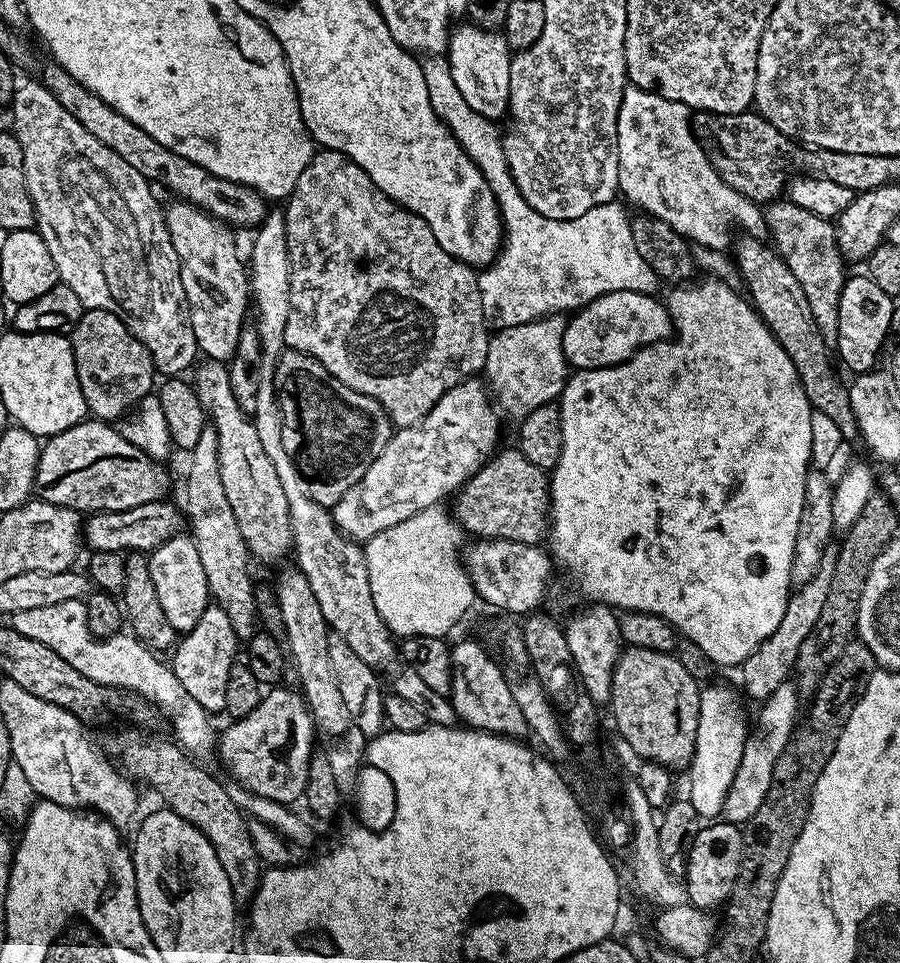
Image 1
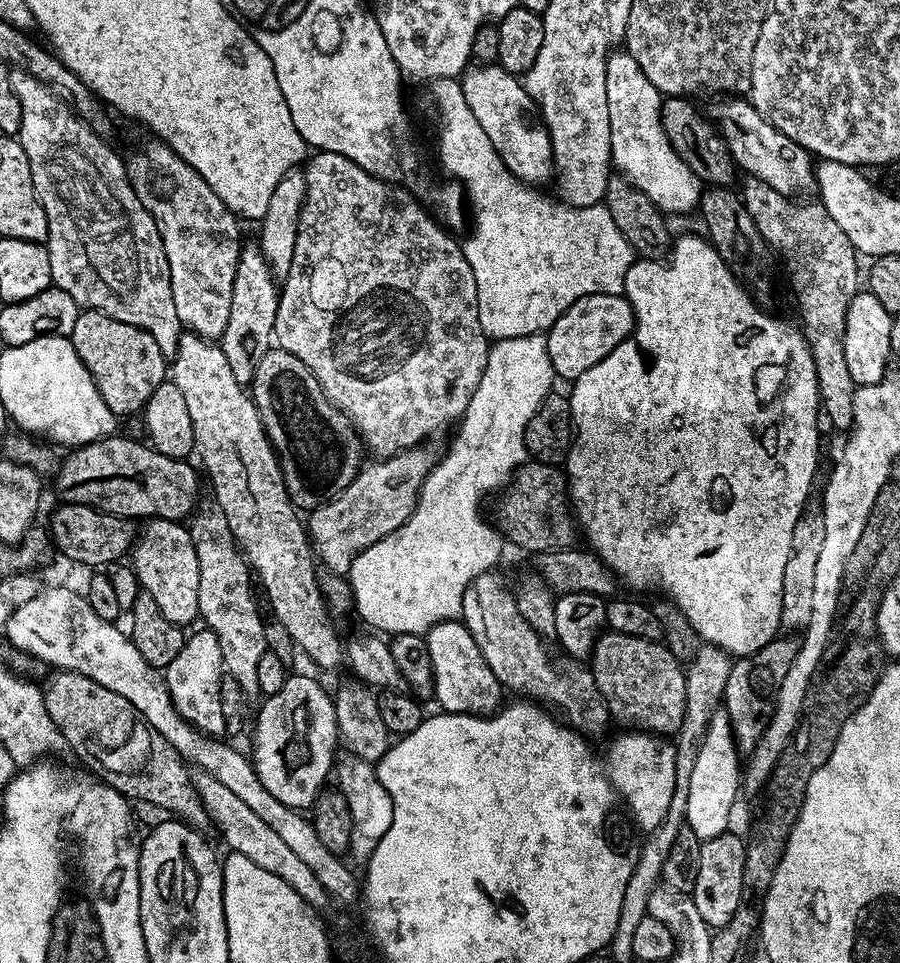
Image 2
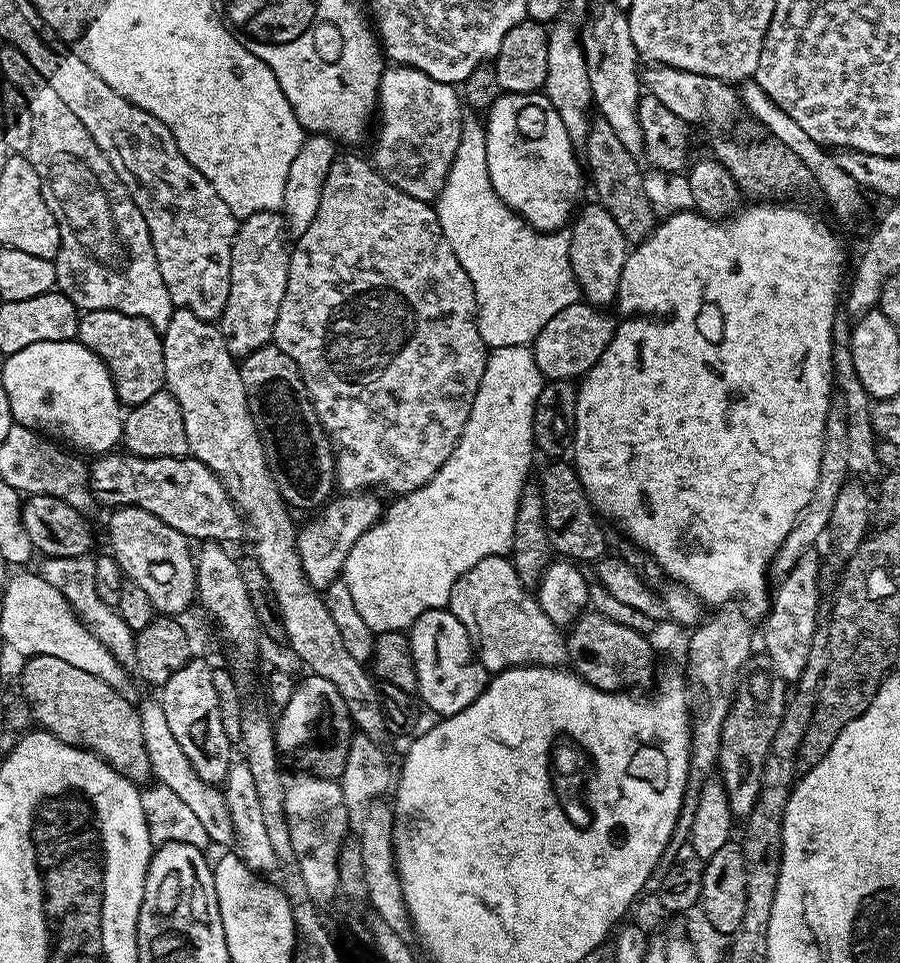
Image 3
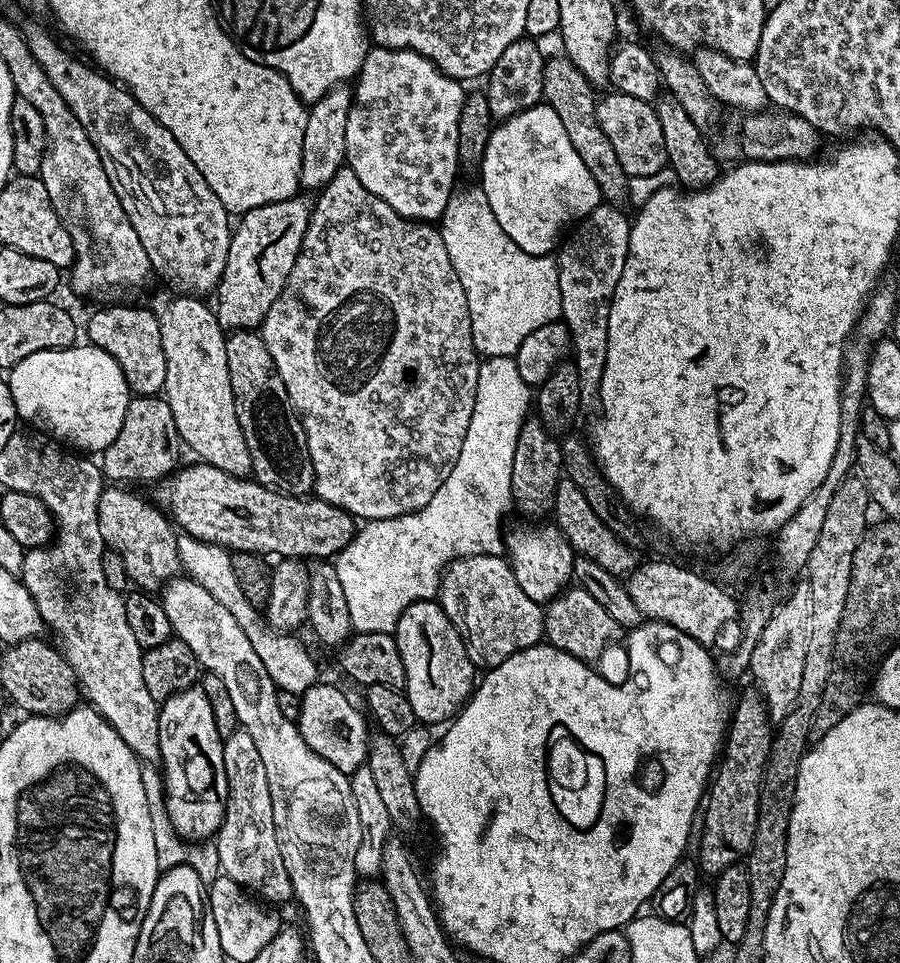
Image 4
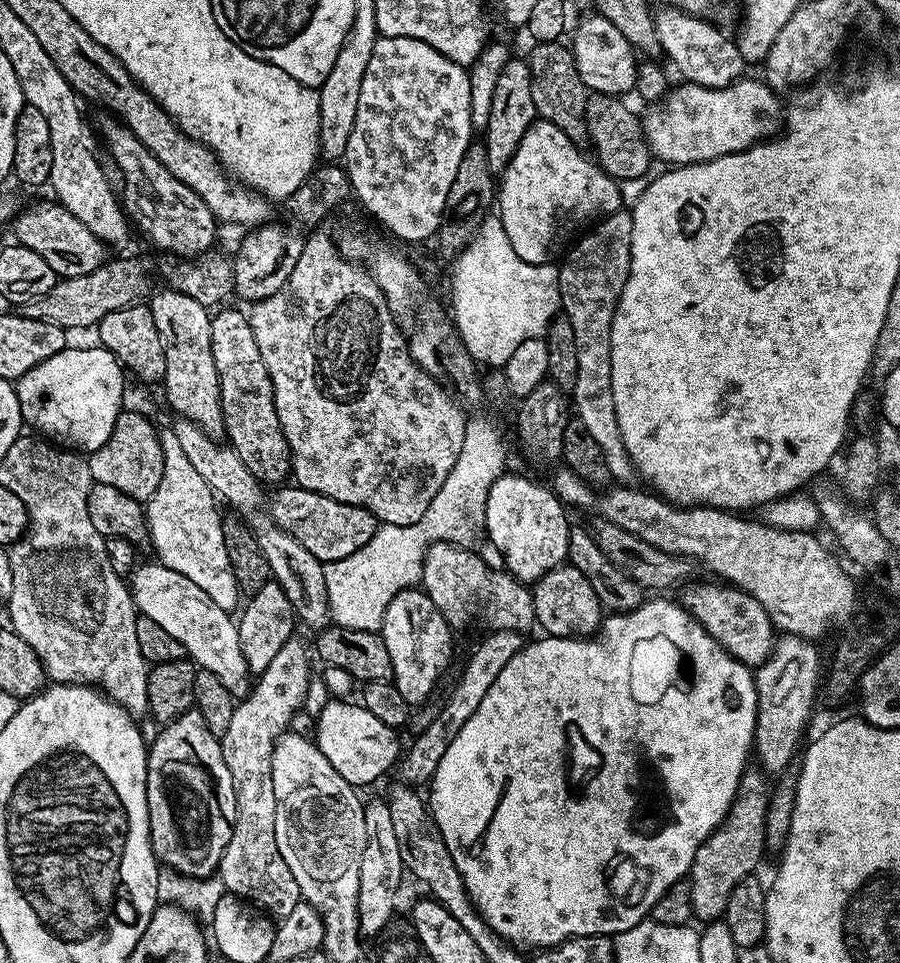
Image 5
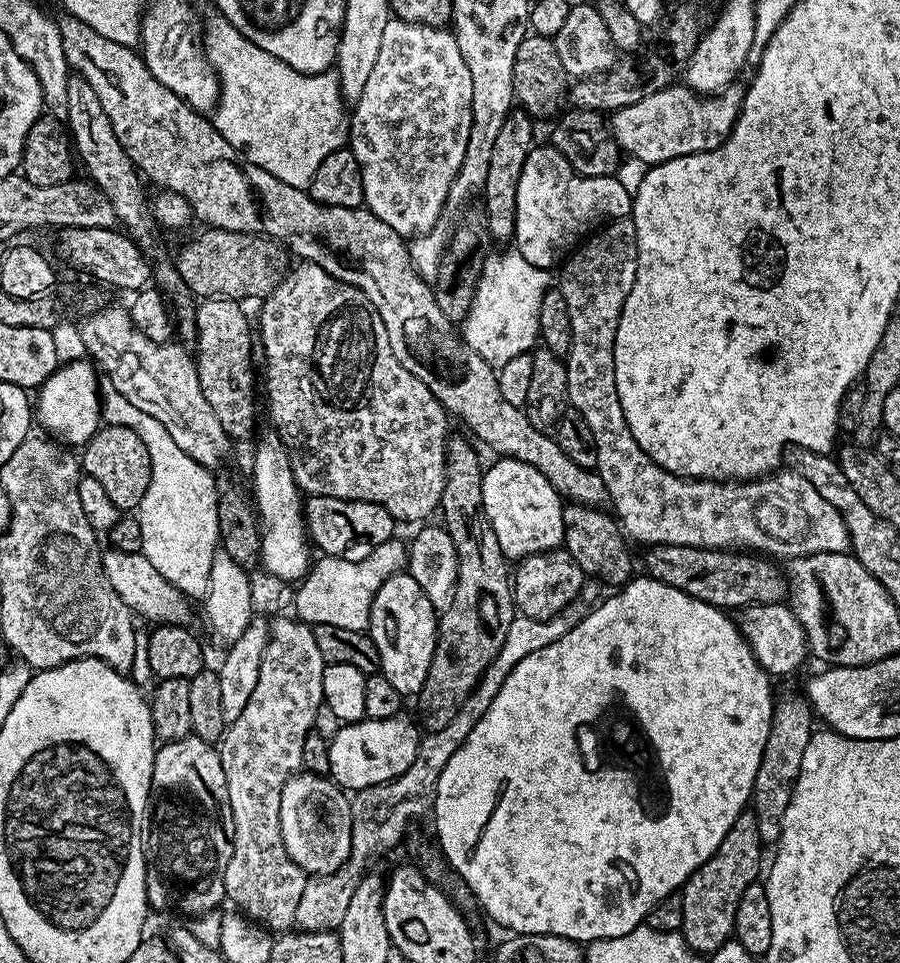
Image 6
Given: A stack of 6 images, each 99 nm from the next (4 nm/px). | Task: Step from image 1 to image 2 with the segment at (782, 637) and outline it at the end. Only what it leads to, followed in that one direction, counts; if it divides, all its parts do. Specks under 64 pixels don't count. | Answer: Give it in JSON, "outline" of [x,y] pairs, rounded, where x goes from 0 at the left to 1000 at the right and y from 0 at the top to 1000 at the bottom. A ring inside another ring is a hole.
{"outline":[[[863,663],[847,671],[847,675],[838,675],[838,679],[823,681],[814,688],[811,704],[807,704],[802,735],[810,741],[814,766],[823,782],[836,782],[839,773],[847,766],[848,759],[860,741],[869,704],[877,699],[878,687],[882,686],[886,670],[883,664]]]}

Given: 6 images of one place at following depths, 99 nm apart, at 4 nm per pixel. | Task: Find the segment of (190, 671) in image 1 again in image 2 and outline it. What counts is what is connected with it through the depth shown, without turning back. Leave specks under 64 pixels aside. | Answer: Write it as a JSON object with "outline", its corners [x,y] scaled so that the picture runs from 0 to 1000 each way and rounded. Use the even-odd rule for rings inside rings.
{"outline":[[[223,654],[206,664],[202,675],[198,675],[198,683],[181,695],[182,707],[187,709],[187,719],[191,723],[198,741],[207,750],[211,750],[228,764],[244,766],[250,763],[249,742],[244,728],[244,709],[250,701],[247,671],[237,656]]]}

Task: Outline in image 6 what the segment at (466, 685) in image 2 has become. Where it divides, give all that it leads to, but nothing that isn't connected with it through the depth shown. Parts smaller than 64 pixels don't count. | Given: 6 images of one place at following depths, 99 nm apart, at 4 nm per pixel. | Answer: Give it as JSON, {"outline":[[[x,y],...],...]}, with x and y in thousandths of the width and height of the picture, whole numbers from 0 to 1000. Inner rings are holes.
{"outline":[[[442,593],[433,600],[429,600],[429,604],[424,604],[413,626],[407,655],[413,661],[416,671],[420,671],[422,698],[429,704],[433,704],[438,717],[442,717],[450,725],[461,724],[473,708],[473,700],[478,696],[478,685],[482,683],[484,674],[486,647],[486,632],[481,631],[478,621],[473,621],[473,617],[469,613],[469,609],[464,609],[464,604],[460,604],[460,600],[454,598],[452,593]]]}

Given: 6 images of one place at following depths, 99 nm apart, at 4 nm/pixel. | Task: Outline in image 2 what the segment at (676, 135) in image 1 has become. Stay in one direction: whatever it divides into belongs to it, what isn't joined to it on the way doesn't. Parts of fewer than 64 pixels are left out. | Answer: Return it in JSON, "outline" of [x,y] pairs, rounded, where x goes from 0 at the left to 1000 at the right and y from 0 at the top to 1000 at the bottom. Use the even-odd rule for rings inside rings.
{"outline":[[[696,52],[679,55],[673,64],[673,102],[678,110],[678,152],[683,178],[700,188],[739,222],[774,215],[780,188],[758,168],[733,126],[736,98],[713,77],[713,69]]]}

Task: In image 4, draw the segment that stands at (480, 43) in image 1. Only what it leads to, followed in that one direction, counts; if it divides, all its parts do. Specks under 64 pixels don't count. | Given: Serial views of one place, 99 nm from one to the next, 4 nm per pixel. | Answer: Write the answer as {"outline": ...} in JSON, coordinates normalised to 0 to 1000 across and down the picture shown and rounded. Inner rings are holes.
{"outline":[[[608,106],[580,114],[548,132],[531,182],[531,194],[540,201],[553,235],[567,243],[571,255],[590,266],[617,263],[628,242],[669,211],[660,181],[651,177],[651,168],[647,168],[624,132],[624,123]]]}

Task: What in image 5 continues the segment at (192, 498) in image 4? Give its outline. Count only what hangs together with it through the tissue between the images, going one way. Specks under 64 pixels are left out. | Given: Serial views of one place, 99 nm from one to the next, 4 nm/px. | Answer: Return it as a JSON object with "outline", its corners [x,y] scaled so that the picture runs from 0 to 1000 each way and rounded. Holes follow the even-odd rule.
{"outline":[[[332,505],[323,506],[312,506],[312,511],[303,519],[301,516],[300,535],[310,548],[331,559],[331,563],[336,563],[336,567],[340,567],[340,571],[344,571],[349,579],[357,584],[379,582],[393,575],[393,571],[402,571],[402,567],[407,567],[407,563],[416,559],[420,541],[411,530],[362,517]]]}

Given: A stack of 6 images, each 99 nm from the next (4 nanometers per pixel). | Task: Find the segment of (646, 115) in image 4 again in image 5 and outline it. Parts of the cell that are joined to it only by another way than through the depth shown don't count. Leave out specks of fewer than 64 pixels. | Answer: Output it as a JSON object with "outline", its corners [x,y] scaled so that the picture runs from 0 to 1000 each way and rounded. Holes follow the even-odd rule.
{"outline":[[[668,96],[657,97],[651,106],[649,126],[653,132],[653,145],[662,157],[661,169],[681,187],[688,189],[720,183],[720,173],[727,170],[727,163],[720,155],[720,147],[716,143],[716,130],[712,121],[706,120],[693,109],[694,105],[688,100],[674,100]]]}

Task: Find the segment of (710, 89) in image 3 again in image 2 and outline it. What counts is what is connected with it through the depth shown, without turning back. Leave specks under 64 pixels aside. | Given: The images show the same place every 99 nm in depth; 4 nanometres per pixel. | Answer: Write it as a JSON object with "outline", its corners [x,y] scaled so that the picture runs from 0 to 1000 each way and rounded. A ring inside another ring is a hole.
{"outline":[[[813,98],[808,102],[800,102],[789,115],[790,124],[804,142],[807,152],[813,161],[813,167],[819,175],[831,183],[840,183],[860,193],[870,204],[888,205],[889,199],[903,198],[907,195],[907,181],[903,163],[887,147],[873,143],[842,114],[836,109],[834,103],[823,102]]]}

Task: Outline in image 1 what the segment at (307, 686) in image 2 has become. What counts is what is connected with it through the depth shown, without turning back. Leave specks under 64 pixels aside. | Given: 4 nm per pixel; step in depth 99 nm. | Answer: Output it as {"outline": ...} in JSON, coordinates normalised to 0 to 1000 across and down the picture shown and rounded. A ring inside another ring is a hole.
{"outline":[[[316,713],[294,718],[278,741],[259,747],[258,753],[243,761],[242,781],[244,777],[244,789],[257,809],[274,822],[324,837],[338,826],[352,763],[337,722]]]}

